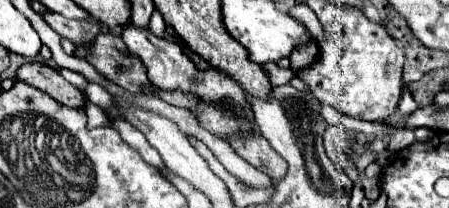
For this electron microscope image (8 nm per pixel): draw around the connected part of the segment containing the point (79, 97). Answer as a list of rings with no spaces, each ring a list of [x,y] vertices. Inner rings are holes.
[[[25,63],[17,71],[19,79],[49,93],[55,101],[67,105],[67,107],[85,107],[85,93],[67,83],[55,69],[43,65],[43,63]]]

